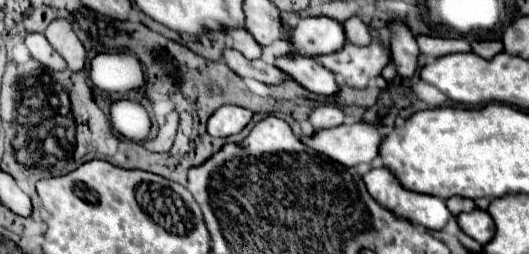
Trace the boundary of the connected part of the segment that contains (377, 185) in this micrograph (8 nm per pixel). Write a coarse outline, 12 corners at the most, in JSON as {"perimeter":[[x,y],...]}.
{"perimeter":[[387,168],[363,174],[369,194],[429,230],[451,218],[445,202],[403,188]]}

